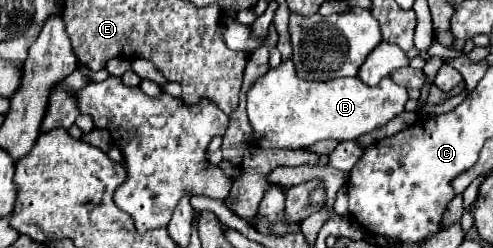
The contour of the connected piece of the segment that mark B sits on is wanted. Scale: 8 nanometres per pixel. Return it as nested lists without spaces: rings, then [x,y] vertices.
[[[282,61],[252,85],[248,93],[248,119],[254,127],[256,145],[262,149],[306,149],[320,139],[348,141],[372,133],[400,115],[408,99],[408,89],[396,85],[390,77],[384,77],[376,87],[366,85],[358,77],[312,83],[296,77],[292,61]]]

